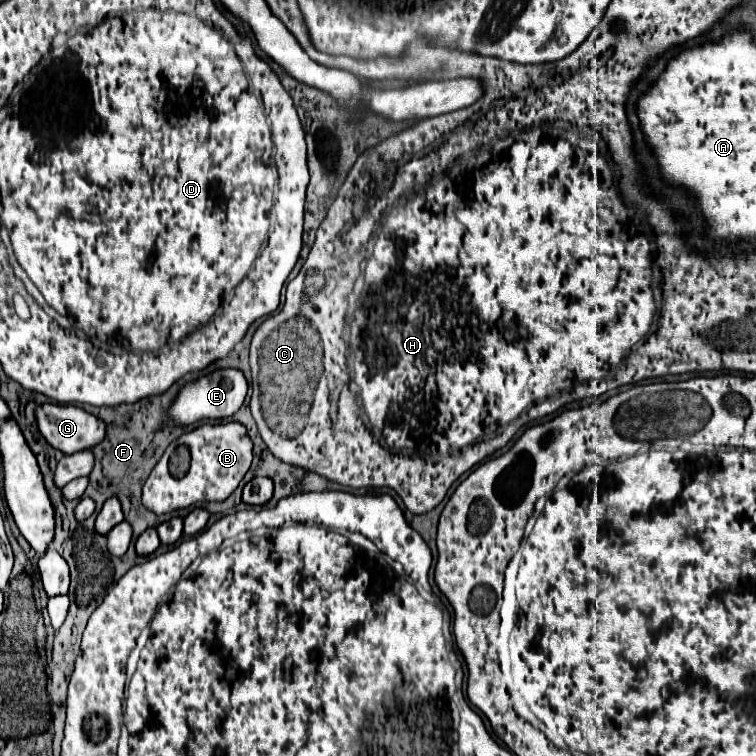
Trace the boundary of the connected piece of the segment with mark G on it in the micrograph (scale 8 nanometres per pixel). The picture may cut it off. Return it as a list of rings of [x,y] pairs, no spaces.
[[[43,404],[37,408],[37,424],[45,440],[63,454],[87,450],[105,440],[105,422],[77,406]]]

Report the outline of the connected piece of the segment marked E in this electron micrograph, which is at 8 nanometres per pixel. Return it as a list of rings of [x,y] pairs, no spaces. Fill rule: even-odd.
[[[233,368],[217,370],[209,376],[199,378],[197,382],[189,384],[189,388],[185,388],[177,396],[177,400],[171,404],[169,414],[171,414],[171,420],[181,426],[203,420],[203,418],[227,418],[241,408],[245,394],[247,394],[247,380],[241,370],[233,370]]]

